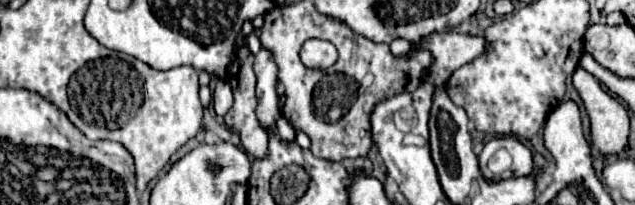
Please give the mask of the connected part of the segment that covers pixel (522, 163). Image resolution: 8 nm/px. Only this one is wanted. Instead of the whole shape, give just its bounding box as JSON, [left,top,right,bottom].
[479,137,533,181]

